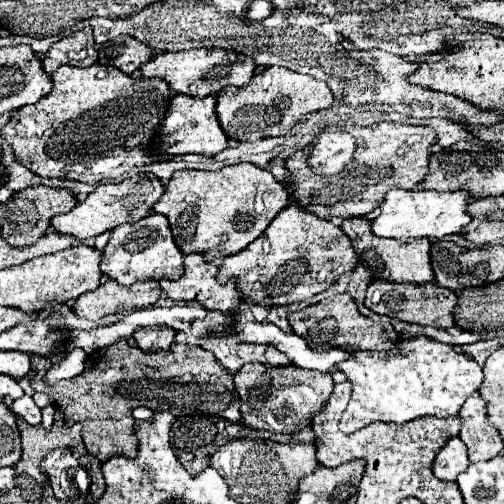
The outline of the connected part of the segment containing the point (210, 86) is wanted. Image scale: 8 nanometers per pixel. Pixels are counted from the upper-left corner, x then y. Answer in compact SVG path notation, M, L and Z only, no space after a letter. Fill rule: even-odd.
M191 49L191 51L177 51L177 53L159 53L157 57L153 57L151 61L147 61L141 69L139 69L141 77L151 79L163 79L167 81L169 89L173 93L183 93L189 97L207 97L207 95L217 95L223 87L245 87L253 73L255 73L255 65L251 61L251 57L247 55L239 55L233 51L223 51L223 49Z

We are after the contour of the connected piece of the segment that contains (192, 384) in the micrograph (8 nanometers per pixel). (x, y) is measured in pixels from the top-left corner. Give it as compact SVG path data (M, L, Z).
M117 341L115 345L111 345L107 349L99 349L99 351L91 353L85 359L85 371L81 375L77 375L69 381L57 381L51 387L43 383L43 375L47 369L43 365L43 361L39 361L39 369L43 369L43 373L39 373L39 377L35 377L33 389L47 391L55 399L57 407L63 411L63 421L67 425L79 423L83 427L83 443L87 447L87 453L95 455L101 463L105 463L109 457L115 457L115 455L123 455L129 459L133 459L137 455L135 419L131 415L135 407L149 407L153 411L165 409L165 411L171 411L175 417L207 413L207 415L217 415L217 417L233 421L233 423L239 423L239 419L241 419L239 395L233 385L233 375L229 375L227 369L223 369L211 357L211 353L207 353L201 347L193 347L193 345L185 345L185 343L173 343L171 349L159 351L159 353L143 353L135 345Z

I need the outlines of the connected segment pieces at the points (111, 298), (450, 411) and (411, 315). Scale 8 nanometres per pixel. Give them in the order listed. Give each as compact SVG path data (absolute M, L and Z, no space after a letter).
M103 281L97 291L83 293L73 305L73 311L81 319L97 321L105 315L143 309L159 299L161 287L155 281L137 281L131 287L115 285L115 281Z
M425 337L411 339L411 341L401 339L391 351L385 351L385 353L357 351L347 361L341 361L337 369L341 375L345 375L347 381L351 381L351 401L341 417L343 433L355 433L375 421L403 425L407 421L413 421L425 415L435 415L435 417L457 415L463 403L467 401L467 397L471 397L483 381L483 369L471 357L455 351L451 345L443 345Z
M373 281L367 287L365 295L365 307L371 309L377 315L387 315L395 317L405 323L419 323L419 325L431 325L437 329L449 329L453 327L453 307L455 307L457 295L451 293L449 289L441 289L437 285L395 285L389 281Z

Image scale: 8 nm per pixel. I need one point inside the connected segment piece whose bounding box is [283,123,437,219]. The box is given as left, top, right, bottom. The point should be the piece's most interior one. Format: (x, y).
(389, 156)

